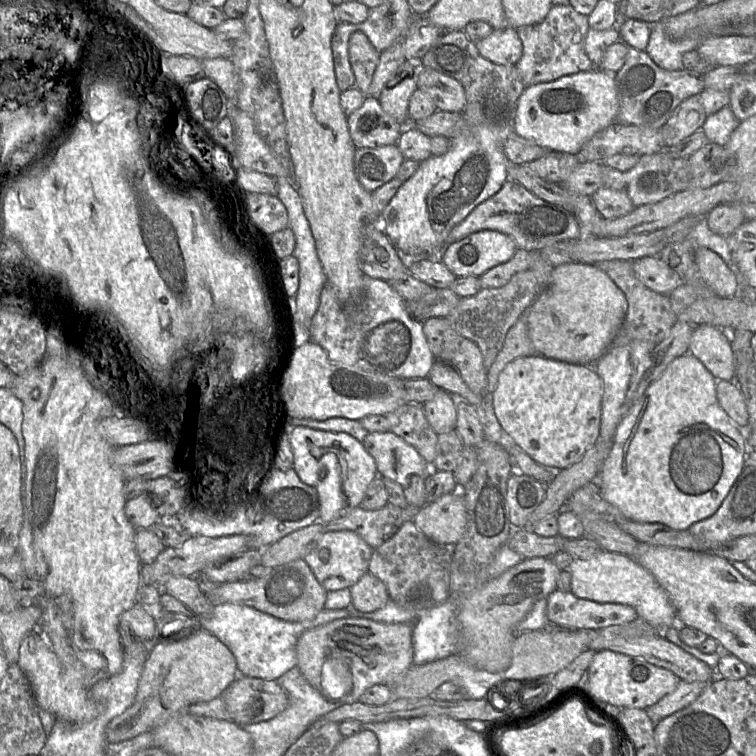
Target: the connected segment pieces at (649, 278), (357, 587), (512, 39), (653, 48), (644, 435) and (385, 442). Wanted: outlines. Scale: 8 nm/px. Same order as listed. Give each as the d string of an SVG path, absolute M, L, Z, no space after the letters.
M657 256L633 260L633 269L636 277L646 287L660 294L668 294L684 283L682 276Z
M368 571L350 589L351 606L359 612L381 609L390 600L384 582Z
M494 29L493 32L475 43L479 53L493 63L500 65L516 65L523 54L523 44L516 29Z
M661 22L648 24L651 27L651 34L645 51L652 60L665 70L676 71L683 69L683 54L695 50L702 42L702 39L690 37L672 39L664 31Z
M687 352L669 363L662 374L647 386L643 395L622 417L616 429L612 448L599 469L596 483L603 498L617 507L626 518L643 523L661 523L674 530L686 530L693 523L713 515L720 507L745 465L748 445L746 443L746 429L735 425L719 405L716 396L716 381L717 379L703 363Z
M369 432L362 441L374 458L378 475L389 478L403 488L412 475L426 476L431 469L417 450L393 432Z

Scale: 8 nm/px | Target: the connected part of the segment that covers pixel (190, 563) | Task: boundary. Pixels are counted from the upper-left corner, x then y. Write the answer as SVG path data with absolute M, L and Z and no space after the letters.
M242 534L221 537L189 537L181 547L165 548L152 563L141 564L140 576L142 585L156 585L162 589L164 583L170 577L195 577L204 568L221 558L234 555L236 553L243 553L254 548L259 548L259 538L250 538Z

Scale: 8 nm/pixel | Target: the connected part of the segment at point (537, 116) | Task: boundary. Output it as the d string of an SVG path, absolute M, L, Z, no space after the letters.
M596 68L525 87L516 105L514 132L550 150L578 154L583 144L616 121L616 72Z

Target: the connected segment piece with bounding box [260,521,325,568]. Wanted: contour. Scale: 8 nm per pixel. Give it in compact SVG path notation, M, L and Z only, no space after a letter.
M317 521L284 536L262 550L260 565L277 567L297 559L303 559L308 546L324 532L323 523Z

